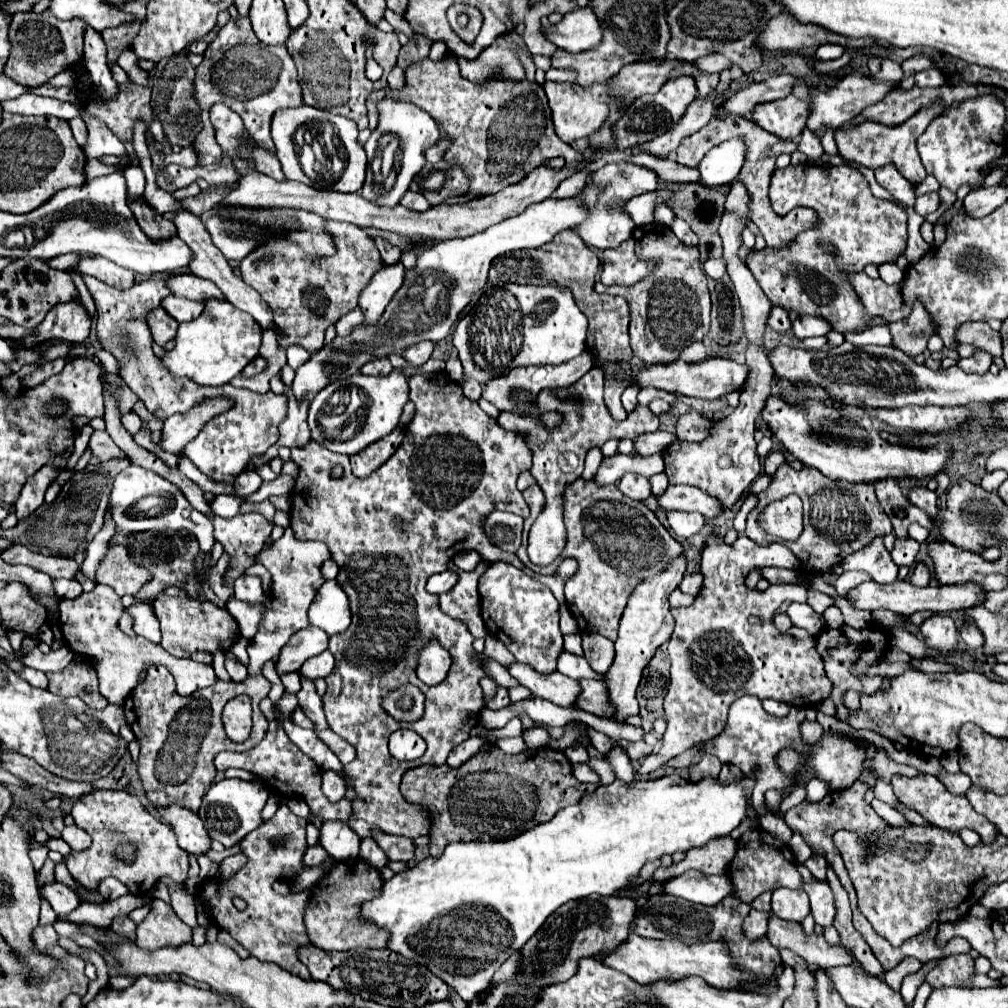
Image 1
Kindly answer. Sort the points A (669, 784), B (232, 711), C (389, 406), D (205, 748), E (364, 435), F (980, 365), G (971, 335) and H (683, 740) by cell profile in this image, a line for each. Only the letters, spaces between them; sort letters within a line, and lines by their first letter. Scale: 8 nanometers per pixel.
A
B
C E
D
F
G
H

